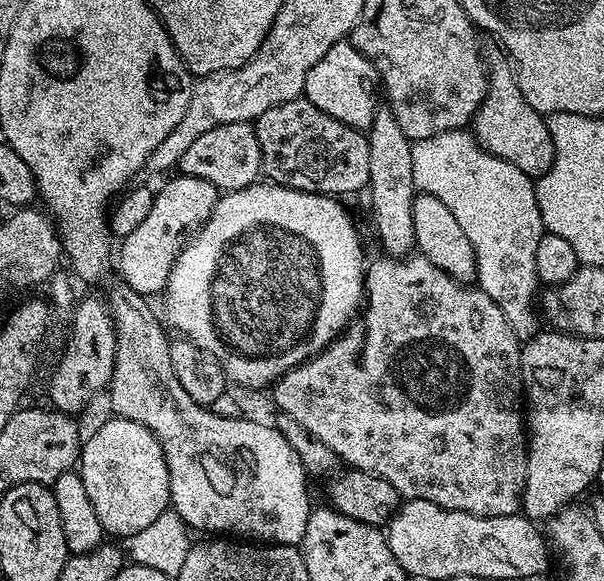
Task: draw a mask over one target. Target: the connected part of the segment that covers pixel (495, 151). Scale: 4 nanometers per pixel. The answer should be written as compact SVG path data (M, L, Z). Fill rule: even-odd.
M494 47L491 53L487 52L484 64L488 74L486 97L474 112L473 135L489 153L512 163L512 167L520 167L520 171L537 179L549 171L554 158L554 144L547 118L528 107L528 99L524 99L524 91L520 91L513 64L501 48Z

